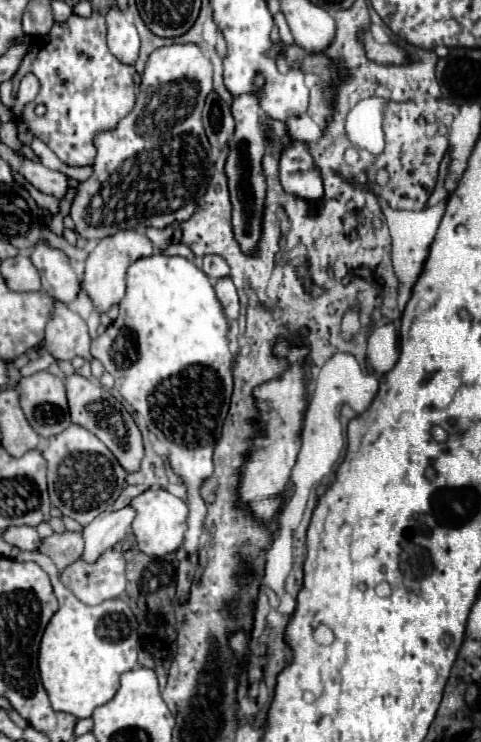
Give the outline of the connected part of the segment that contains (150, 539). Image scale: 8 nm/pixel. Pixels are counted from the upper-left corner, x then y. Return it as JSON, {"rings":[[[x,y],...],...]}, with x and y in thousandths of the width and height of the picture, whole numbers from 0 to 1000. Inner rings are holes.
{"rings":[[[308,658],[304,663],[295,663],[291,668],[283,668],[270,682],[283,687],[279,704],[274,704],[274,717],[283,722],[283,733],[299,747],[312,747],[320,752],[337,752],[353,744],[366,744],[378,730],[383,730],[383,720],[387,720],[387,698],[391,698],[391,682],[358,668],[353,663],[337,660],[337,658]]]}

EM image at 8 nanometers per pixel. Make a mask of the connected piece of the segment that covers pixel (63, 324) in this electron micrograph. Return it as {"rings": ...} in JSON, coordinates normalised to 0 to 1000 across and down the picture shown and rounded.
{"rings":[[[129,407],[116,410],[112,426],[96,439],[91,469],[116,485],[150,485],[158,480],[187,485],[187,450],[175,431],[137,415]]]}

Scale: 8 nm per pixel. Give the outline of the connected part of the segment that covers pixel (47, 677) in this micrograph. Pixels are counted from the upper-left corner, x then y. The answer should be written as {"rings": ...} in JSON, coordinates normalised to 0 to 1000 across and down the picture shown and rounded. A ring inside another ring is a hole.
{"rings":[[[29,741],[25,752],[67,755],[100,771],[112,801],[125,811],[121,825],[100,838],[83,868],[79,900],[87,922],[100,933],[104,949],[121,960],[158,965],[162,970],[187,968],[195,954],[237,941],[249,925],[249,911],[262,903],[279,903],[287,895],[287,838],[274,819],[249,809],[220,809],[204,817],[170,814],[129,784],[121,782],[116,763],[91,747]]]}

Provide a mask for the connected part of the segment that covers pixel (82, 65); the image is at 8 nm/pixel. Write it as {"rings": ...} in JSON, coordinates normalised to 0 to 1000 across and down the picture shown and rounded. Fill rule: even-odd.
{"rings":[[[191,16],[191,22],[183,22],[183,24],[150,19],[137,30],[112,30],[112,35],[104,38],[100,46],[71,51],[58,65],[58,73],[46,81],[37,100],[25,108],[25,129],[33,129],[33,124],[37,124],[42,105],[58,97],[75,100],[83,108],[79,129],[54,140],[50,154],[46,154],[58,167],[58,175],[67,178],[67,183],[83,186],[129,218],[137,218],[146,224],[187,224],[200,210],[191,183],[208,175],[237,173],[245,167],[245,162],[254,162],[279,146],[279,135],[283,135],[283,116],[274,111],[274,100],[283,94],[279,94],[279,89],[262,89],[262,86],[245,84],[229,73],[229,67],[220,62],[216,22],[208,16]],[[79,140],[96,143],[91,156],[71,154],[71,146]]]}

